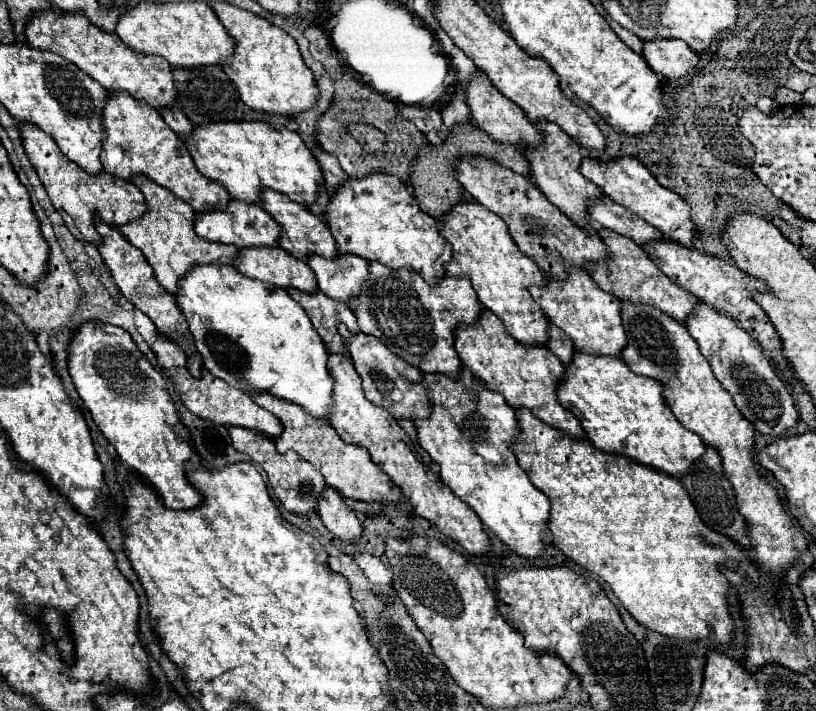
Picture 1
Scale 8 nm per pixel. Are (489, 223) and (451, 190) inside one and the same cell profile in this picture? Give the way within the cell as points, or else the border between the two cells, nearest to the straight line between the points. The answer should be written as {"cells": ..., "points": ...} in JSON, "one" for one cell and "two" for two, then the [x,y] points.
{"cells":"two","points":[[440,225],[444,222],[446,215],[452,209],[455,209],[458,203],[467,201],[469,198]]}

